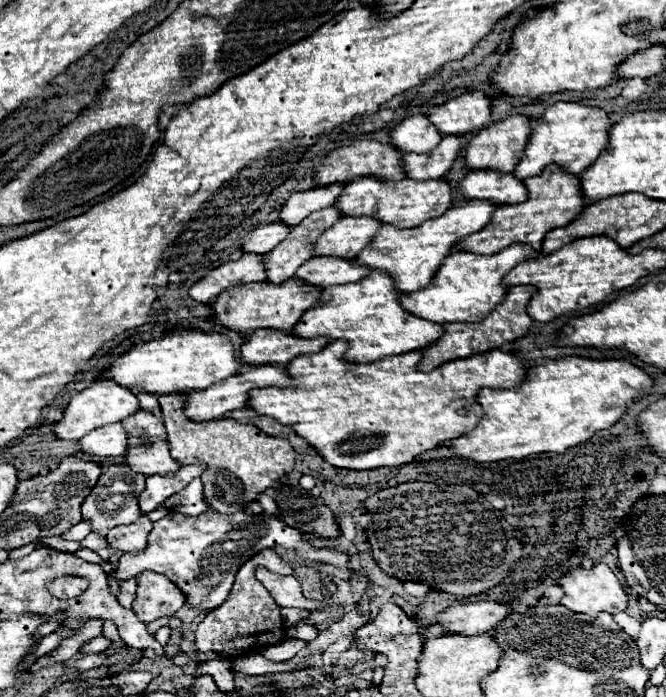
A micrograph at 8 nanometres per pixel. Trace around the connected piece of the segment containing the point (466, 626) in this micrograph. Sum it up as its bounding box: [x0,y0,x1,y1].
[439,600,513,636]

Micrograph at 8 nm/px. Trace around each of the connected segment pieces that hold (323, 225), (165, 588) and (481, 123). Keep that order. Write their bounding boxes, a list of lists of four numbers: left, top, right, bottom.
[[265,206,341,284],[133,572,185,622],[429,90,491,136]]

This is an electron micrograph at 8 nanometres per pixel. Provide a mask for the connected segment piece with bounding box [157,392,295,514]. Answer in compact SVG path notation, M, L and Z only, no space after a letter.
M183 392L157 396L169 434L171 456L181 464L207 464L205 474L213 476L201 478L209 508L227 514L243 510L245 504L255 500L259 492L273 486L283 474L293 470L295 450L287 438L269 436L257 426L237 422L235 418L193 422L185 416L185 398L187 394Z

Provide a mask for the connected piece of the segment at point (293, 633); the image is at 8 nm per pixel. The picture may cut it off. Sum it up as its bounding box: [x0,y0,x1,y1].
[287,622,317,642]

